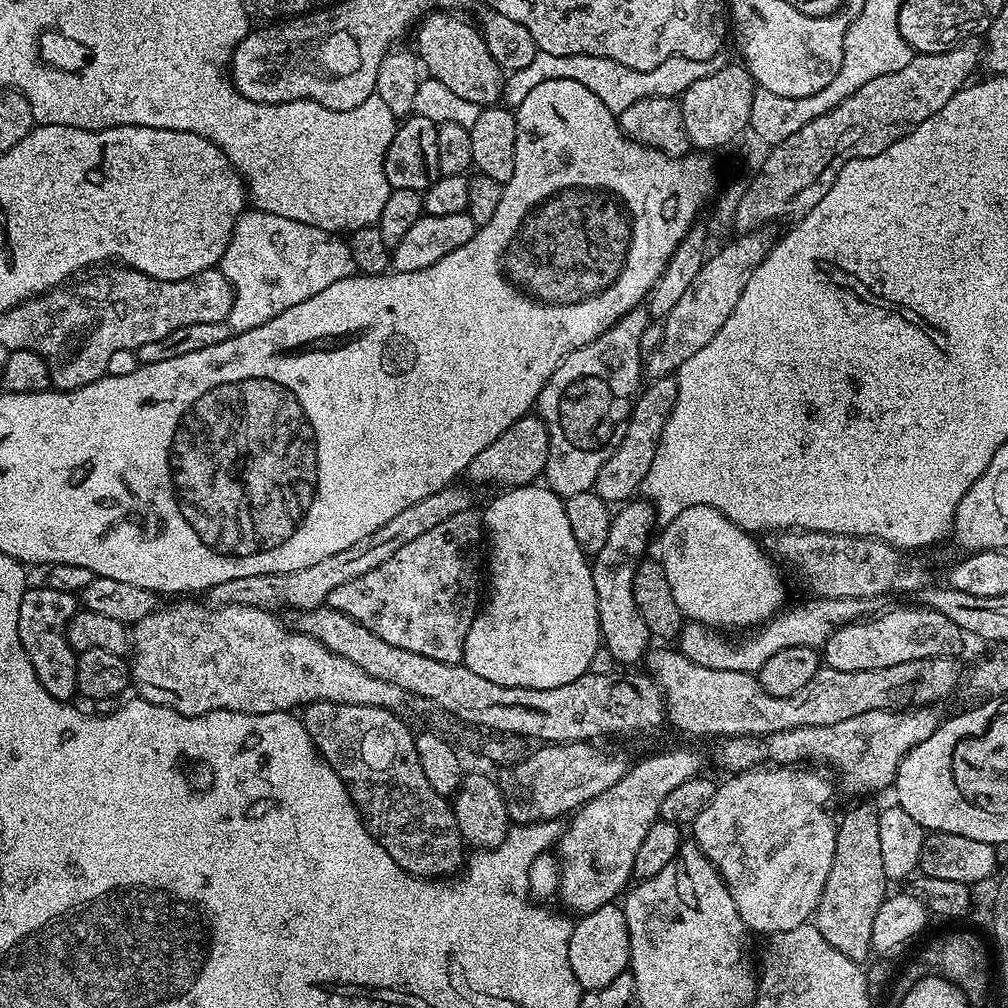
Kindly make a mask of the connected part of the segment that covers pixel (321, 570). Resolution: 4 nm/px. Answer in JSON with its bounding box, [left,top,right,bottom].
[207,482,473,610]

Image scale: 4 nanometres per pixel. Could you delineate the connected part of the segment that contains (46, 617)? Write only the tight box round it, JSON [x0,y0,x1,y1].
[18,586,78,701]

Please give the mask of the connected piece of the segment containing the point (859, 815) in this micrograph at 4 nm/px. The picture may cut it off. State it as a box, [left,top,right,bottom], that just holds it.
[814,802,890,962]

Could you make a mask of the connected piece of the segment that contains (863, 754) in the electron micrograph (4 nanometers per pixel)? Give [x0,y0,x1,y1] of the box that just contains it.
[716,706,942,798]

